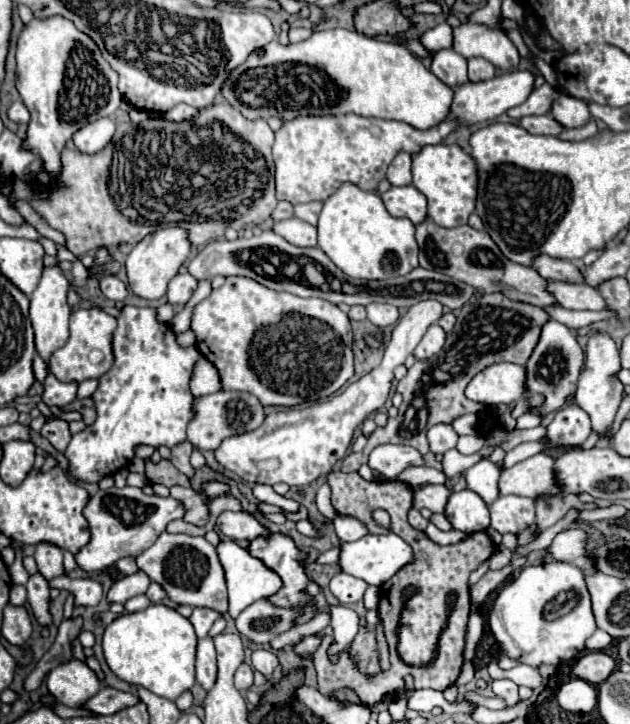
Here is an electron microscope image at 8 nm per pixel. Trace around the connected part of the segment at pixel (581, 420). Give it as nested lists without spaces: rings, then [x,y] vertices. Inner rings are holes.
[[[568,404],[556,410],[554,420],[546,426],[548,440],[568,446],[584,444],[590,434],[592,434],[590,416],[578,404]]]

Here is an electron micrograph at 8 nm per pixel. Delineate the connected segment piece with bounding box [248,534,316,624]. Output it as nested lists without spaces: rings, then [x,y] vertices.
[[[270,534],[268,538],[258,538],[258,540],[252,540],[250,542],[250,554],[252,556],[258,556],[268,568],[274,568],[274,572],[278,572],[278,576],[282,576],[282,592],[278,592],[278,596],[270,596],[270,600],[278,606],[284,606],[284,608],[304,608],[304,612],[298,616],[298,624],[304,624],[306,620],[312,620],[316,610],[314,610],[314,604],[312,604],[312,598],[306,596],[302,590],[304,586],[308,584],[308,578],[304,574],[304,554],[296,548],[296,544],[284,536],[284,534]]]

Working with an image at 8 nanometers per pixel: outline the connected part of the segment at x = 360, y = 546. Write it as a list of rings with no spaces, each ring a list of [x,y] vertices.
[[[394,532],[380,534],[380,536],[366,534],[356,542],[340,542],[340,556],[338,556],[340,570],[350,574],[350,576],[356,576],[356,578],[364,580],[366,584],[380,586],[390,576],[394,576],[394,572],[398,568],[402,568],[402,564],[408,564],[410,560],[412,560],[410,546],[400,536],[396,536]]]

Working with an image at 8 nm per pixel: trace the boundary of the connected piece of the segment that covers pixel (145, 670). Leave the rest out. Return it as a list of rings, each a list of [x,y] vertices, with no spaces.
[[[150,604],[140,612],[118,616],[104,630],[104,656],[110,670],[128,684],[140,684],[156,696],[176,700],[184,690],[190,690],[194,680],[196,632],[188,618],[164,604]]]

